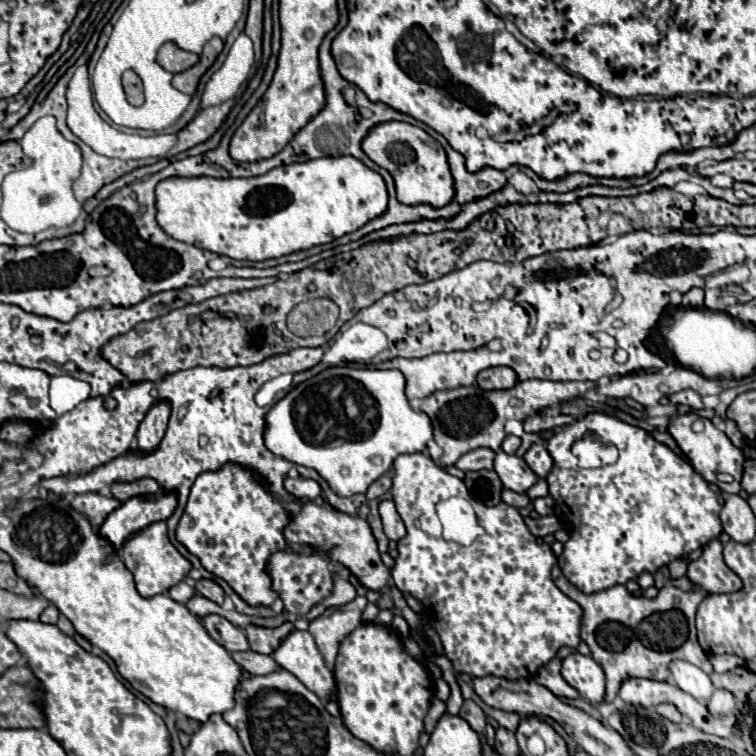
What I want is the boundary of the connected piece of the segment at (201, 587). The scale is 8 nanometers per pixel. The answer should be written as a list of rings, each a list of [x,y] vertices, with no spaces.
[[[198,580],[196,582],[196,592],[202,594],[202,596],[206,596],[208,600],[220,604],[220,606],[224,602],[224,590],[214,580]]]

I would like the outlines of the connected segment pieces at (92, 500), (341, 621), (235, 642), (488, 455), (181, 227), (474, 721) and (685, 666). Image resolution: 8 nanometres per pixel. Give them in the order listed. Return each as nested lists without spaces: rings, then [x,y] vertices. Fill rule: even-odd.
[[[96,492],[76,496],[72,502],[72,510],[80,510],[80,514],[84,514],[92,522],[94,530],[98,530],[104,524],[104,518],[108,518],[108,514],[118,506],[120,502],[116,498],[106,498]]]
[[[356,596],[354,602],[340,606],[340,608],[330,608],[326,614],[322,614],[320,618],[310,622],[308,632],[314,636],[320,652],[330,668],[334,668],[334,660],[336,660],[340,642],[362,624],[360,614],[362,614],[366,602],[368,602],[366,596]]]
[[[212,614],[212,616],[206,616],[202,620],[202,624],[206,626],[208,634],[218,644],[222,644],[228,652],[246,652],[246,650],[250,650],[246,632],[242,628],[238,628],[238,626],[232,626],[226,618]]]
[[[478,448],[464,454],[456,464],[456,468],[470,472],[470,470],[494,470],[494,452],[488,448]]]
[[[352,156],[318,158],[288,166],[278,166],[254,178],[168,178],[156,186],[156,220],[162,230],[186,244],[224,254],[234,260],[262,262],[288,256],[312,246],[328,244],[334,238],[350,234],[388,210],[388,192],[384,178]]]
[[[464,700],[460,708],[460,718],[464,718],[472,726],[472,730],[476,730],[478,734],[482,734],[486,728],[486,716],[472,700]]]
[[[672,660],[670,662],[670,674],[672,674],[674,684],[680,690],[684,690],[686,694],[694,696],[700,702],[708,700],[712,696],[712,692],[714,692],[710,676],[706,672],[702,672],[698,666],[692,666],[690,662]]]

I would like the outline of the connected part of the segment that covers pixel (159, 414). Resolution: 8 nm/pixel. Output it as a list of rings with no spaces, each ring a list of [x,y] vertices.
[[[158,402],[140,422],[140,428],[136,432],[140,454],[150,454],[152,450],[156,450],[160,446],[164,432],[166,432],[168,416],[170,416],[170,406],[166,402]]]

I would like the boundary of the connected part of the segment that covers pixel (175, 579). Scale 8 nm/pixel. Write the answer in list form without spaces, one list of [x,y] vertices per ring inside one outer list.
[[[154,522],[142,532],[138,532],[136,536],[132,536],[120,550],[120,556],[126,568],[134,574],[136,590],[142,598],[152,598],[156,594],[168,594],[168,590],[176,586],[180,580],[184,580],[192,568],[192,564],[168,540],[166,522]]]

